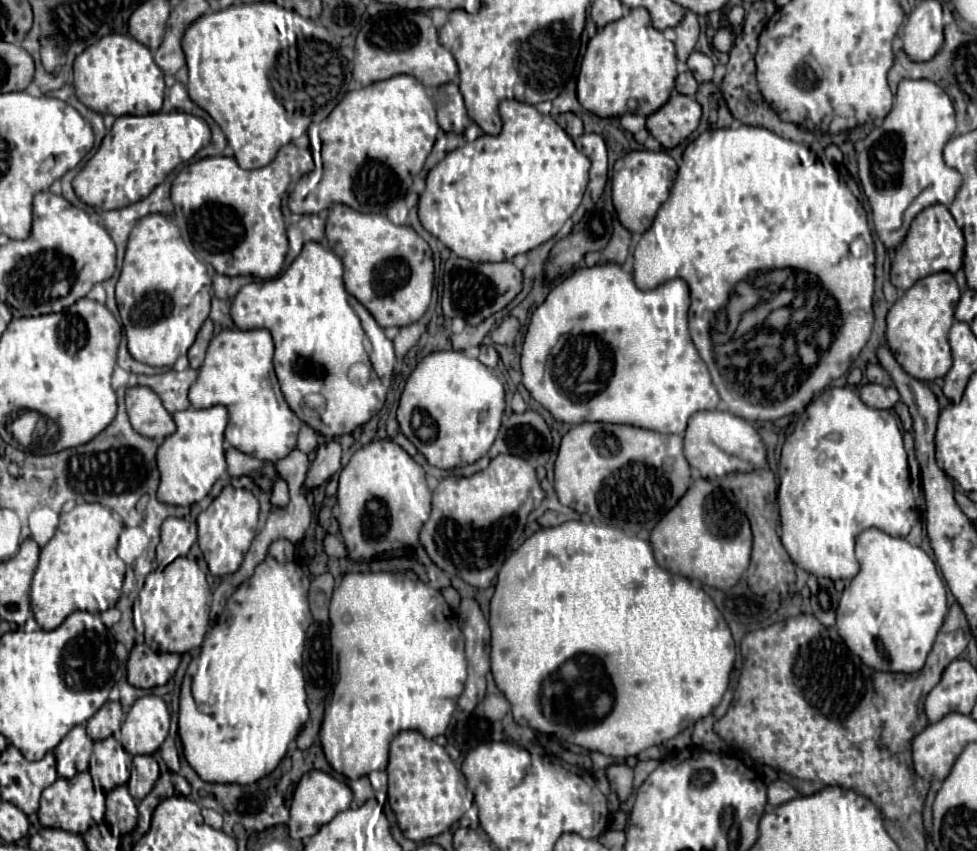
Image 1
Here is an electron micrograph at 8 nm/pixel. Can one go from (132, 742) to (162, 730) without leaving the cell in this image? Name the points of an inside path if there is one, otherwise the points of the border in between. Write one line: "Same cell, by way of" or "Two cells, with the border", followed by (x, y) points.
Same cell, by way of (134, 749), (144, 741), (151, 727), (159, 733)

